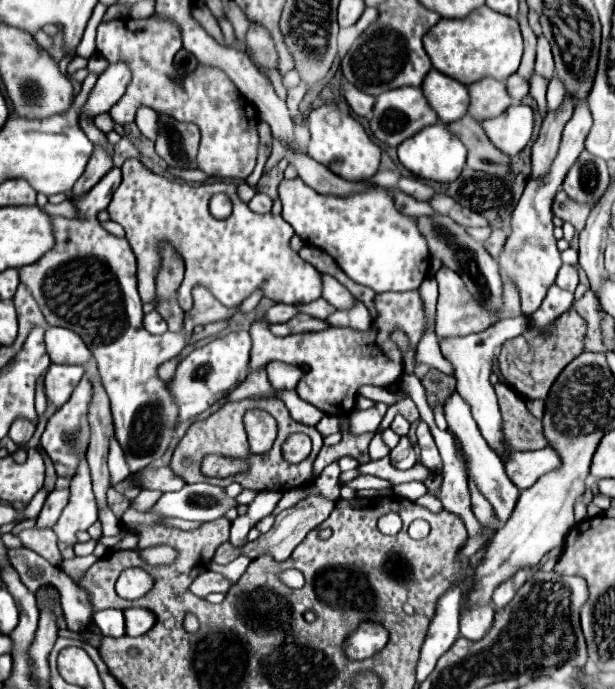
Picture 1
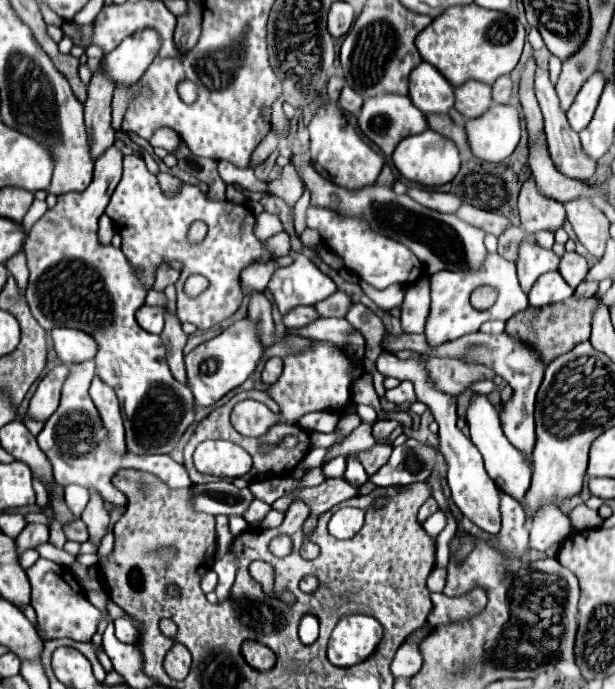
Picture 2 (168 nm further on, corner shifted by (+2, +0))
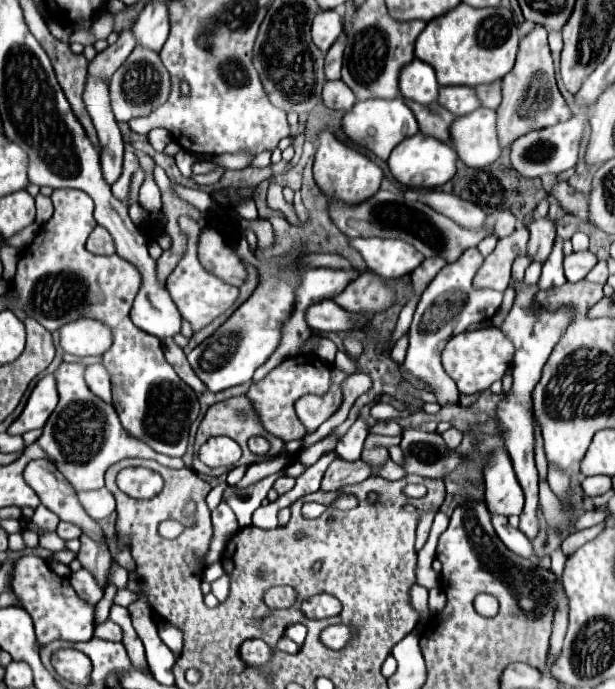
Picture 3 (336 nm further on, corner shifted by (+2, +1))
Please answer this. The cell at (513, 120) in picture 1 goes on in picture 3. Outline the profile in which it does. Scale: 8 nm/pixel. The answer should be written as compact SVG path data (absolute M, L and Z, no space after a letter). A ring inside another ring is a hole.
M480 107L454 121L450 135L454 135L452 141L458 157L468 167L486 167L500 157L502 147L498 143L496 117L494 109Z

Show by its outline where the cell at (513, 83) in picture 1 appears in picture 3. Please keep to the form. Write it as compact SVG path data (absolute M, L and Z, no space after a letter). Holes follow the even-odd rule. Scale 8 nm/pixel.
M494 81L494 83L488 83L488 85L478 85L476 91L478 91L478 99L482 101L484 107L498 109L498 105L500 105L500 101L502 101L500 81Z

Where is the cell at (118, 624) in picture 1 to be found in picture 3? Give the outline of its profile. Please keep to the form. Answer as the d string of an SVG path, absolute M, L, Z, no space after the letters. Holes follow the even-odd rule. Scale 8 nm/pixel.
M22 555L16 561L12 589L18 595L22 607L30 613L38 645L44 647L50 641L66 639L66 641L86 641L94 637L94 607L76 595L70 581L66 577L58 577L44 559L36 555Z

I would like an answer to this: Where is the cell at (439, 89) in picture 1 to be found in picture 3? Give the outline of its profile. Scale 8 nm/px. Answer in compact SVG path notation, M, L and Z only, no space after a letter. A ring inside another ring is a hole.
M414 59L414 63L408 63L402 69L402 79L400 79L402 97L422 105L430 105L438 99L438 89L440 87L436 81L436 73L428 63Z

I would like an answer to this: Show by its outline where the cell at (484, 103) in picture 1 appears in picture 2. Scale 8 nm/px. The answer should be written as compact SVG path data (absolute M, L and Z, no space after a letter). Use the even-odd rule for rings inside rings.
M470 80L462 86L456 88L454 92L454 108L466 116L466 118L476 118L482 116L492 104L492 86Z

